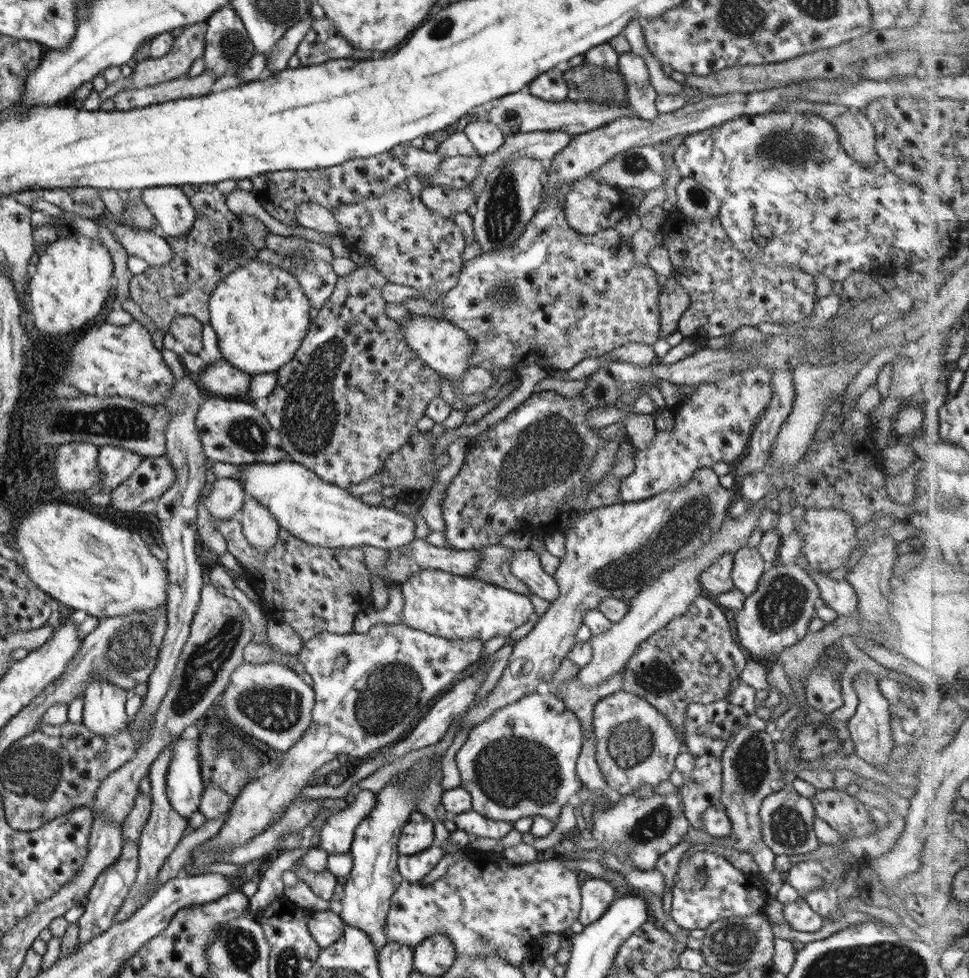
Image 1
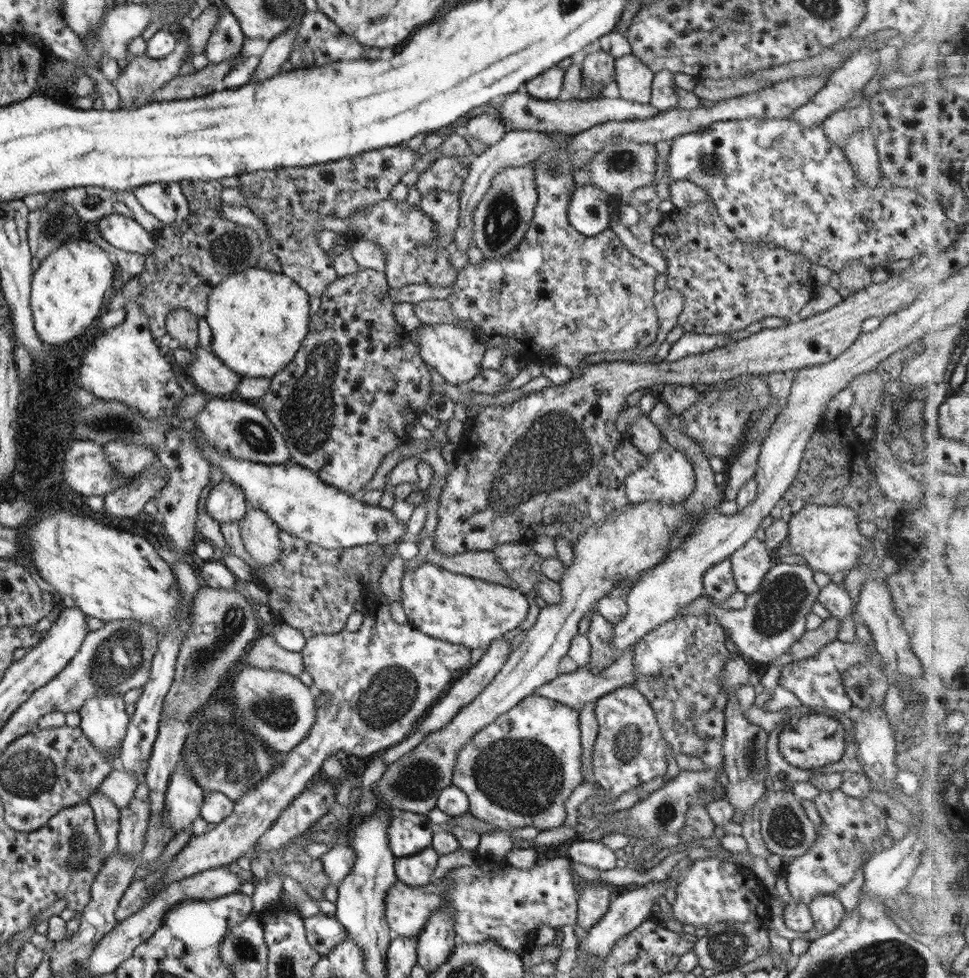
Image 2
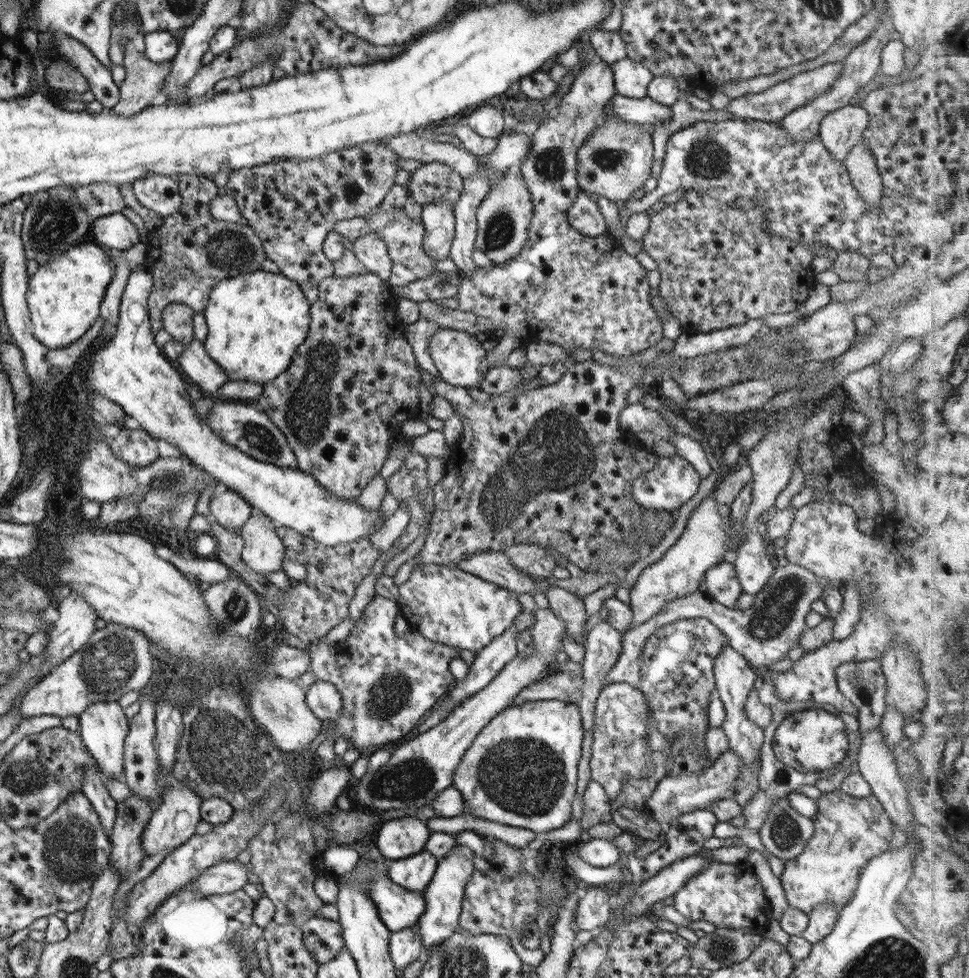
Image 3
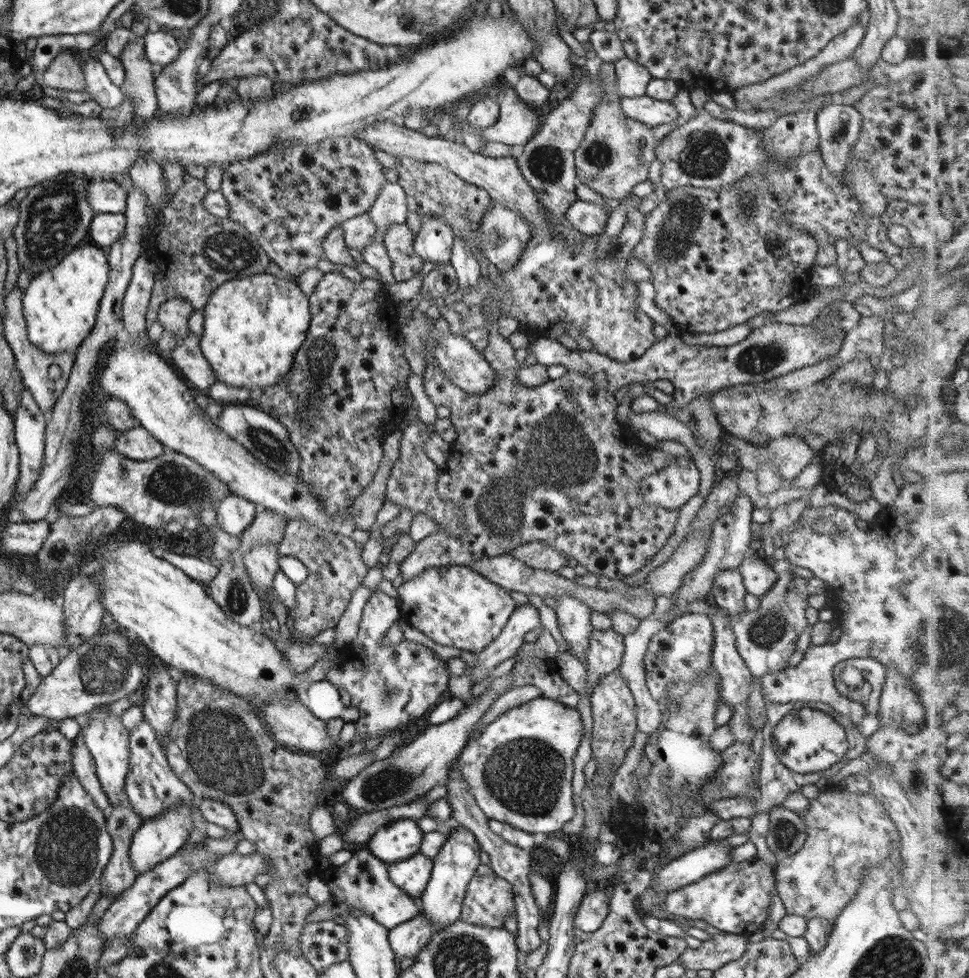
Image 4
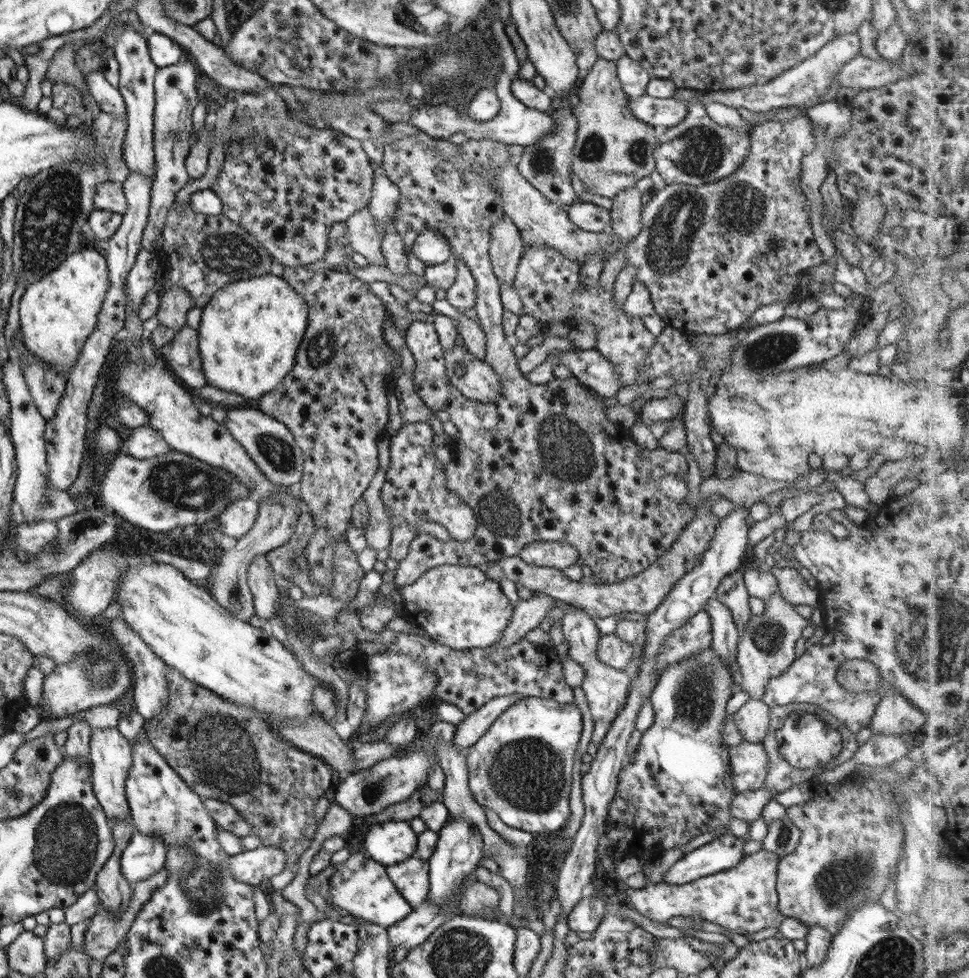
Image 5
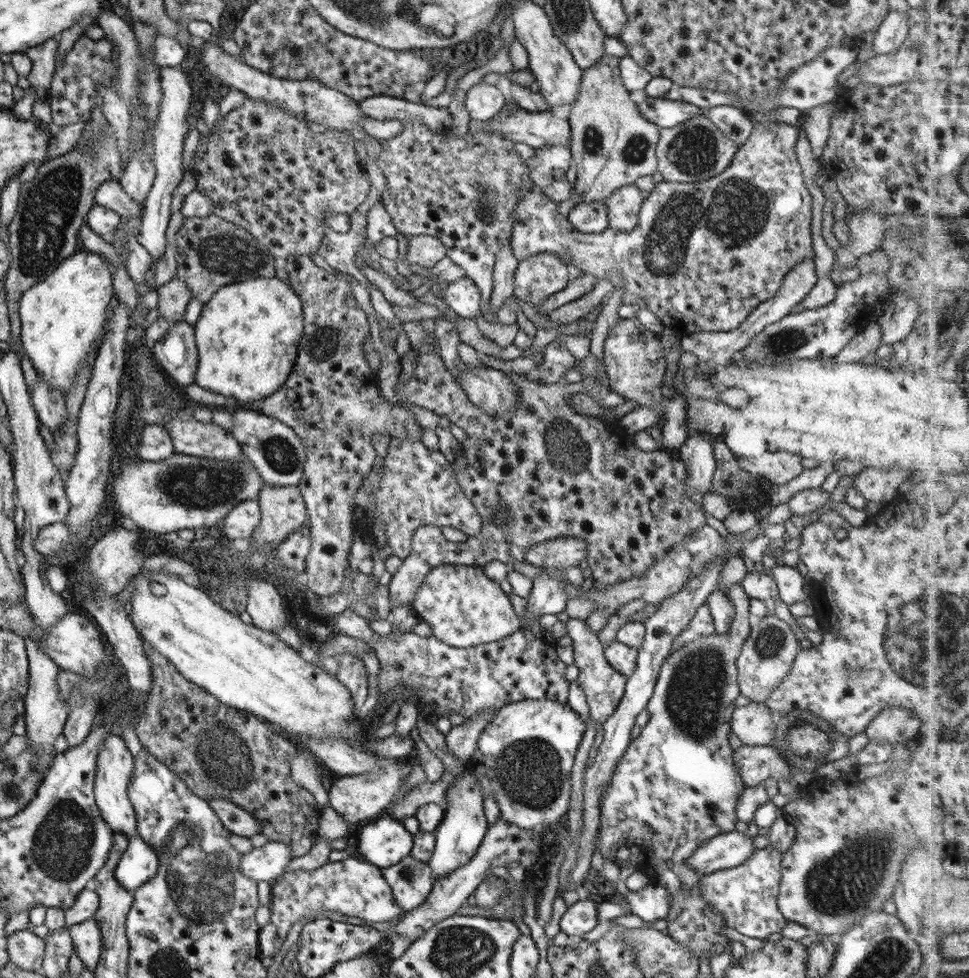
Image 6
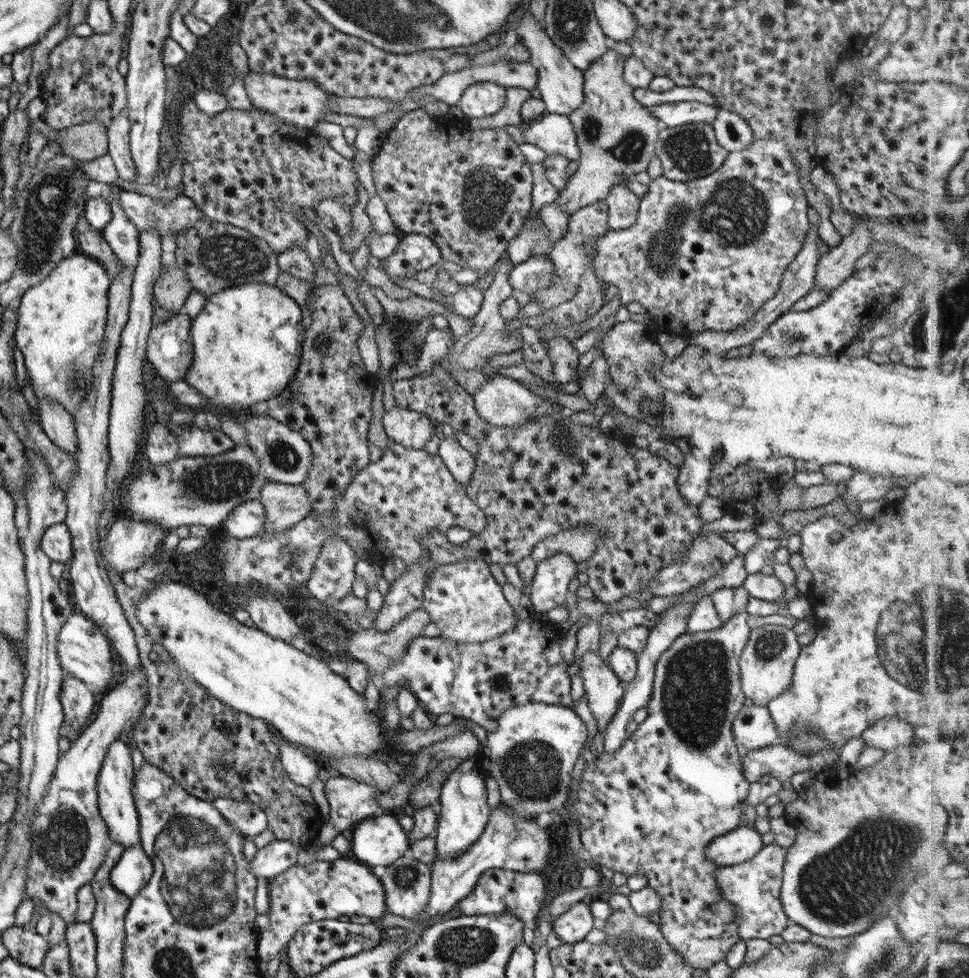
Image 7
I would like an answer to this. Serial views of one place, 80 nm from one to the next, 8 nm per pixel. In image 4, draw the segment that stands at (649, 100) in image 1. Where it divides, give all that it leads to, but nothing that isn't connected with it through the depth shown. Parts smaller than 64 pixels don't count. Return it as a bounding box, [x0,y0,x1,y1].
[613,57,651,98]

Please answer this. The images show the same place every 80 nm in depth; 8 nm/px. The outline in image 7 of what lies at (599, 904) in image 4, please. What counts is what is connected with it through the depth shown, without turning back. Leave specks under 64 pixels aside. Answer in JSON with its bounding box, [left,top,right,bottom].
[552,901,592,947]

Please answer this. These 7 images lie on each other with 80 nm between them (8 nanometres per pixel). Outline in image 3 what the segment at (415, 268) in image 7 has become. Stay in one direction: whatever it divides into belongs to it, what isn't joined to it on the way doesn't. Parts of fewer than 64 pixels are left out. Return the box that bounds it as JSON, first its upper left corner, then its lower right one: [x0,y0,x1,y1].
[421,202,454,260]

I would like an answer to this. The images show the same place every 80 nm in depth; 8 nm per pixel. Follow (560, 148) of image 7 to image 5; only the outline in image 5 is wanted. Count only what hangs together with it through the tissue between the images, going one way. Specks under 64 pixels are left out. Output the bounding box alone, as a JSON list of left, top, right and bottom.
[471,6,555,146]

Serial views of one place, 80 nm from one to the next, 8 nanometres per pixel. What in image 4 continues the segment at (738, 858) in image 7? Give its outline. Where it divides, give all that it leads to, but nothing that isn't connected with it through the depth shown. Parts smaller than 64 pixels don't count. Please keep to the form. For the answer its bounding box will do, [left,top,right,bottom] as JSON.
[649,839,731,892]

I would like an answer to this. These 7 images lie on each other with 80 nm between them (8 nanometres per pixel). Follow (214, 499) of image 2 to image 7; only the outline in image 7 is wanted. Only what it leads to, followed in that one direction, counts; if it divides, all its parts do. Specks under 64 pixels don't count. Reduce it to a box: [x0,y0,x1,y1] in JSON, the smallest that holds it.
[223,499,265,540]

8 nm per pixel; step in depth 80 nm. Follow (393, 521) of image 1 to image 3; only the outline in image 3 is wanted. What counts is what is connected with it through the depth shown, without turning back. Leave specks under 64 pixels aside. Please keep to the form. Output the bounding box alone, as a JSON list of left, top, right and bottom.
[85,263,385,546]

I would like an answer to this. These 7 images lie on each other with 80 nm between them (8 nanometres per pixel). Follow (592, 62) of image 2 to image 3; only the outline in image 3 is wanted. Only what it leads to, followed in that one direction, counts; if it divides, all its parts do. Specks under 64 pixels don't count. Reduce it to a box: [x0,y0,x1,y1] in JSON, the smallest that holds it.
[454,61,662,365]

